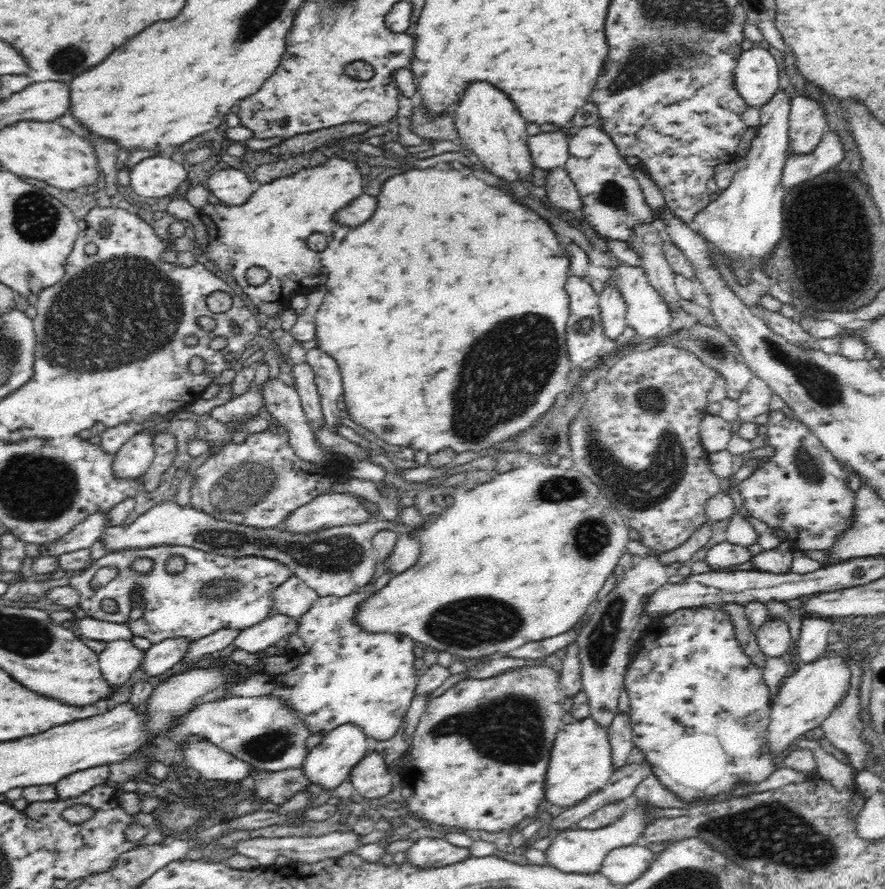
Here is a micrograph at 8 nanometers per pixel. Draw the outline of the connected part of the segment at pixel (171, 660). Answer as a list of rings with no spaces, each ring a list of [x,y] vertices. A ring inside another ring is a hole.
[[[174,635],[152,644],[142,664],[144,675],[153,679],[172,666],[176,666],[178,662],[184,661],[199,639],[198,637],[194,639],[190,635]]]

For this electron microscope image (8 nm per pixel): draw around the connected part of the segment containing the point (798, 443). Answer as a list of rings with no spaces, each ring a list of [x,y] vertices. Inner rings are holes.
[[[780,410],[768,411],[766,436],[762,448],[774,450],[772,456],[764,457],[756,464],[751,476],[739,484],[744,506],[752,516],[764,521],[766,526],[783,528],[792,534],[796,550],[824,550],[842,527],[847,525],[855,495],[848,487],[848,474],[829,453],[822,442],[798,417],[788,416]]]

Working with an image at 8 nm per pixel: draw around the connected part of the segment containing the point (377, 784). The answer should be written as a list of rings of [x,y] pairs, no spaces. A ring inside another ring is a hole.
[[[376,752],[356,764],[350,782],[355,787],[356,797],[361,800],[380,800],[392,792],[392,777],[384,757]]]

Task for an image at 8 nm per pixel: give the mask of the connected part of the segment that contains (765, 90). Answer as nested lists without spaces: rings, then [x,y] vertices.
[[[746,44],[737,60],[736,88],[751,106],[766,102],[778,88],[778,62],[768,48]]]

